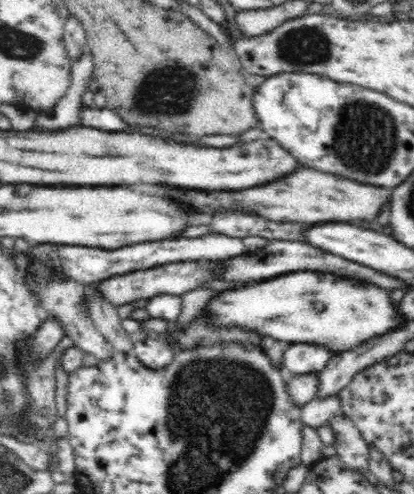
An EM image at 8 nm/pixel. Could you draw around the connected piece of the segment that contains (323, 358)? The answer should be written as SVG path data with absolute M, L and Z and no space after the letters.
M290 344L284 352L282 366L287 375L319 374L334 356L335 354L324 346Z

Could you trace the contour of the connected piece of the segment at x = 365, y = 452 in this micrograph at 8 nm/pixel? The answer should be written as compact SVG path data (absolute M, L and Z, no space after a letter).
M336 414L334 418L330 418L327 425L334 430L336 441L333 446L343 469L348 468L353 473L361 474L366 471L370 446L363 440L354 423L344 414Z

